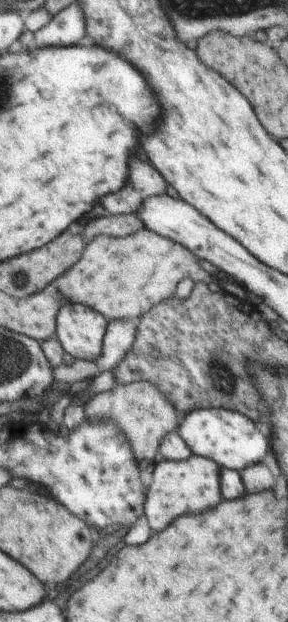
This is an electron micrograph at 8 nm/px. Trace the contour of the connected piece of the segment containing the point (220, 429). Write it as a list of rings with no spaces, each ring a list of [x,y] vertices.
[[[229,408],[196,409],[186,415],[176,432],[192,449],[192,454],[209,458],[219,467],[238,472],[242,472],[242,469],[248,465],[260,463],[270,449],[268,439],[258,431],[258,425],[238,411]]]

